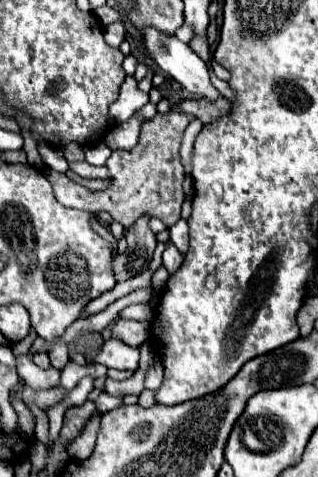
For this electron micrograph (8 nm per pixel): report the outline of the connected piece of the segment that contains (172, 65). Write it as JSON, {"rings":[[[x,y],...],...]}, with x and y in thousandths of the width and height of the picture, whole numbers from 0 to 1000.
{"rings":[[[469,57],[456,65],[456,99],[494,136],[550,170],[563,170],[588,191],[619,195],[657,216],[689,203],[689,191],[657,170],[657,149],[638,124],[607,111],[594,94],[569,90],[557,78],[500,69],[494,61]]]}

